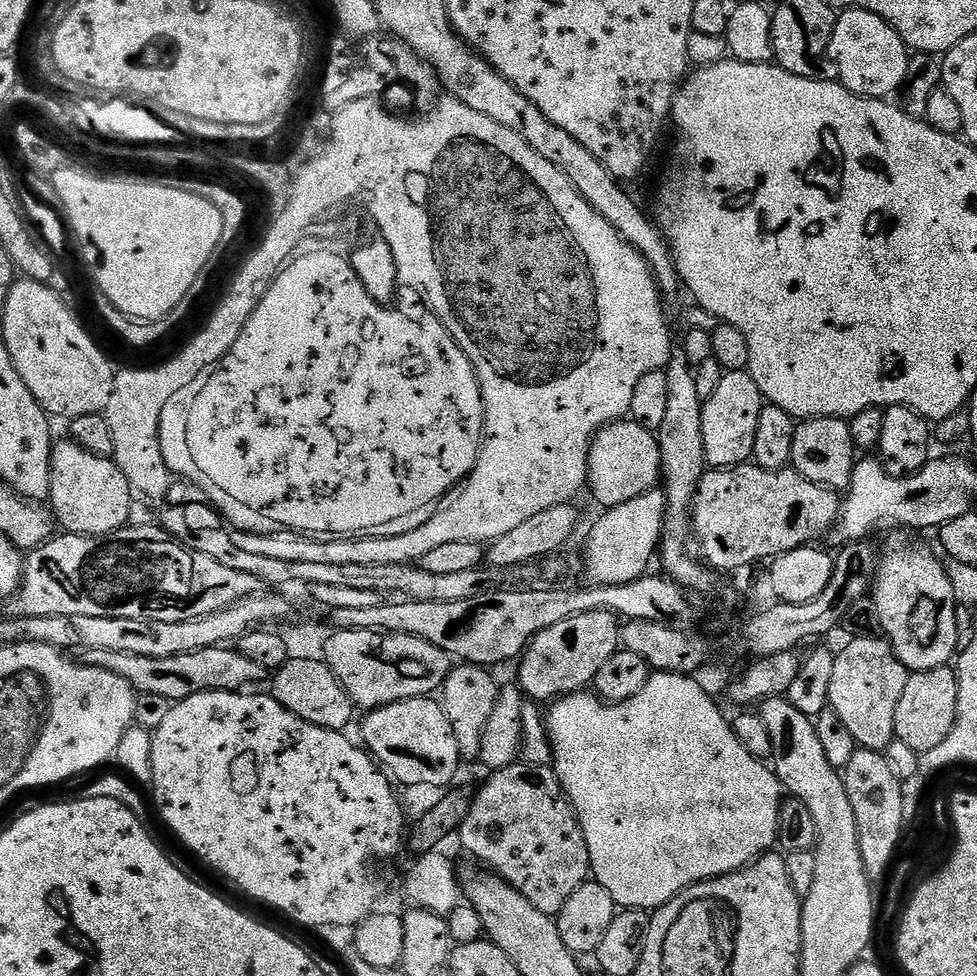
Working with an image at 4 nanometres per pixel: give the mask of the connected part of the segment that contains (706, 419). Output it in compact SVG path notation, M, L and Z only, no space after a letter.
M748 371L725 372L718 390L704 401L702 410L702 442L704 463L709 469L735 468L752 460L754 434L758 434L758 414L762 414L766 401L758 390L758 382Z

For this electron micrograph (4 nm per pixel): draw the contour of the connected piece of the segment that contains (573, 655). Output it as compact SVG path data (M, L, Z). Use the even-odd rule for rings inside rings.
M592 612L574 614L557 625L543 629L531 643L525 648L524 653L518 660L520 665L520 688L527 699L537 702L555 702L562 696L569 696L571 692L579 692L587 689L595 681L598 670L614 658L616 652L622 648L622 624L613 612Z

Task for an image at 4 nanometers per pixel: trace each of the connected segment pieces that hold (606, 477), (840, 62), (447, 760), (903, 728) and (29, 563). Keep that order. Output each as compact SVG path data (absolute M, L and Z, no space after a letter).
M630 418L613 420L596 433L588 455L587 491L601 504L601 509L609 509L629 502L632 498L645 495L661 483L660 441L657 433L638 426Z
M861 8L841 11L836 17L828 54L838 66L839 83L855 96L879 100L891 97L891 92L896 94L903 89L908 73L910 49L904 39L878 14Z
M435 699L399 700L381 708L373 708L365 716L368 717L364 720L363 747L397 785L440 788L443 784L448 786L453 783L451 780L460 768L462 757L454 730L443 707Z
M952 666L909 675L906 690L902 690L902 698L898 698L898 710L894 714L894 730L899 743L904 743L915 754L921 754L946 741L958 714L958 680Z
M151 523L139 526L125 526L117 532L111 532L109 536L73 536L71 534L57 534L51 540L47 540L40 548L33 548L27 553L24 561L24 576L20 579L20 588L16 595L11 597L11 615L18 616L85 616L86 618L130 618L134 622L190 622L203 616L209 616L228 608L234 602L244 600L247 596L261 595L262 585L260 579L254 574L241 574L238 570L229 570L222 566L222 562L214 562L214 558L206 558L206 554L196 552L181 544L175 539L169 538L167 528L157 526L152 528Z

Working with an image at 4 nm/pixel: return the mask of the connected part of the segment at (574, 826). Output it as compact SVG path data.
M517 762L497 768L489 776L492 777L481 788L479 786L459 828L460 844L474 859L481 860L476 862L514 886L514 890L542 910L542 914L555 918L562 906L566 906L566 898L570 898L570 894L589 879L592 866L576 811L551 767Z

